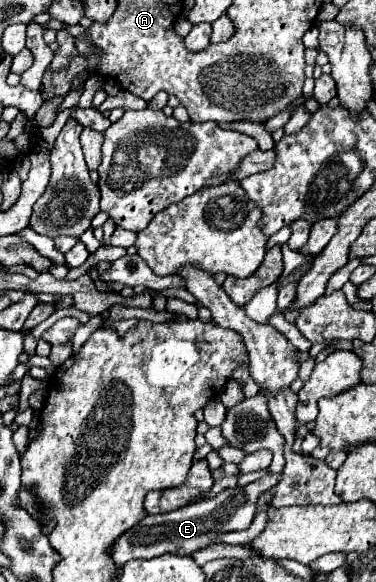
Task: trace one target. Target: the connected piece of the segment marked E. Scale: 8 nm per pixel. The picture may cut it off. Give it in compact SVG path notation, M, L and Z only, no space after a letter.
M266 475L242 489L228 489L220 493L220 497L214 497L212 501L202 501L194 505L186 505L184 509L176 509L162 515L146 515L140 523L136 523L132 529L124 531L114 545L110 547L110 557L116 565L124 565L130 559L152 559L164 553L178 553L178 555L192 555L194 551L214 543L214 537L218 533L238 531L246 529L254 519L254 509L258 495L274 485L282 475Z

